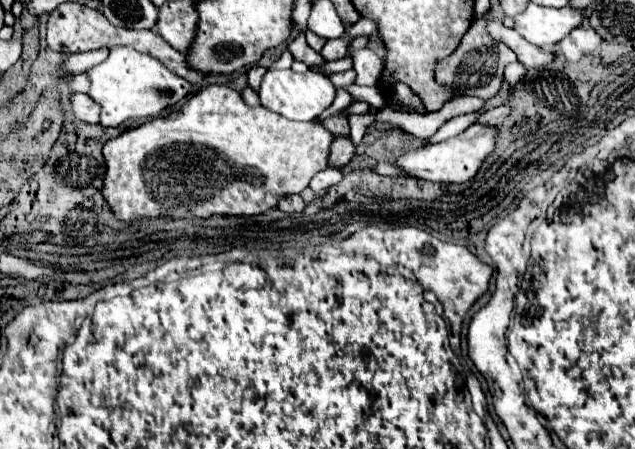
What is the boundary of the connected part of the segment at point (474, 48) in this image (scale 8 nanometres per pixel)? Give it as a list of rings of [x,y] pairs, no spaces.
[[[489,16],[477,20],[471,24],[471,28],[467,30],[467,34],[463,36],[461,44],[457,46],[457,50],[439,60],[435,66],[435,80],[449,88],[453,92],[453,96],[479,96],[483,100],[489,100],[491,96],[495,96],[501,90],[501,82],[503,82],[503,70],[509,62],[515,62],[515,54],[499,44],[499,42],[491,42],[491,36],[485,30],[485,22]]]

